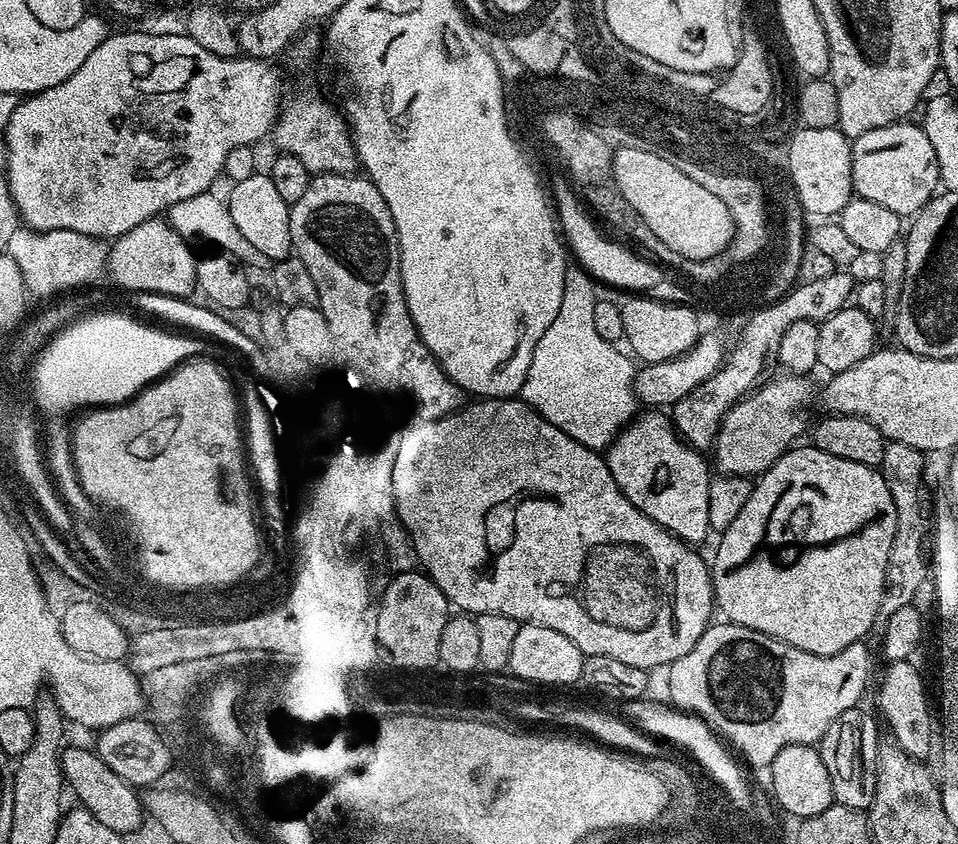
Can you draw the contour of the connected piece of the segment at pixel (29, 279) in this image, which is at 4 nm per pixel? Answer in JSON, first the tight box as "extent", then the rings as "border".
{"extent":[6,226,107,300],"border":[[[18,226],[7,243],[6,254],[18,260],[29,295],[48,300],[62,292],[90,286],[88,284],[103,277],[107,269],[107,249],[107,245],[95,236],[77,231],[34,231]]]}

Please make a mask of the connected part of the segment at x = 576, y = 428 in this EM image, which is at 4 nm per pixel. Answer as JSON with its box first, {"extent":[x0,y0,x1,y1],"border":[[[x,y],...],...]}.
{"extent":[519,266,638,450],"border":[[[570,266],[566,270],[566,282],[562,286],[562,306],[558,306],[558,315],[554,317],[554,322],[550,322],[550,330],[546,330],[546,334],[538,338],[538,346],[534,346],[534,358],[530,358],[530,370],[526,370],[526,382],[519,395],[538,415],[546,418],[546,422],[570,434],[574,442],[582,442],[582,446],[587,448],[604,450],[637,415],[638,368],[627,351],[619,352],[616,349],[619,347],[613,341],[602,338],[602,334],[594,330],[594,306],[598,299],[595,286],[597,287],[593,277],[583,267]]]}

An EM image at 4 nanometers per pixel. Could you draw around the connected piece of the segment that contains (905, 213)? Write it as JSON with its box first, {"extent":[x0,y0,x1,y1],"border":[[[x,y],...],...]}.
{"extent":[852,122,940,218],"border":[[[901,122],[878,126],[878,130],[866,130],[866,134],[852,140],[852,191],[859,199],[878,202],[878,206],[894,210],[901,218],[912,218],[937,195],[940,187],[938,160],[921,125]]]}

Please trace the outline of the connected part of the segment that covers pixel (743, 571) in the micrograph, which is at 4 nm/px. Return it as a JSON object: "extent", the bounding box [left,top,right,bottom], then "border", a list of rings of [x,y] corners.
{"extent":[710,446,896,656],"border":[[[811,446],[800,447],[789,448],[765,472],[760,473],[750,498],[746,498],[746,506],[742,506],[742,514],[738,514],[738,518],[734,518],[734,522],[730,522],[730,526],[719,537],[716,561],[713,559],[710,564],[714,602],[719,611],[721,608],[728,615],[725,617],[731,623],[758,630],[762,634],[770,634],[790,646],[798,646],[798,650],[806,650],[815,656],[833,656],[846,650],[846,646],[861,643],[865,639],[864,635],[871,630],[872,623],[880,616],[880,604],[884,601],[884,589],[888,583],[890,550],[894,546],[896,511],[890,498],[890,490],[883,475],[876,468],[867,468],[865,464],[858,462],[846,462],[846,458],[834,458],[834,454],[826,454],[826,450]]]}

